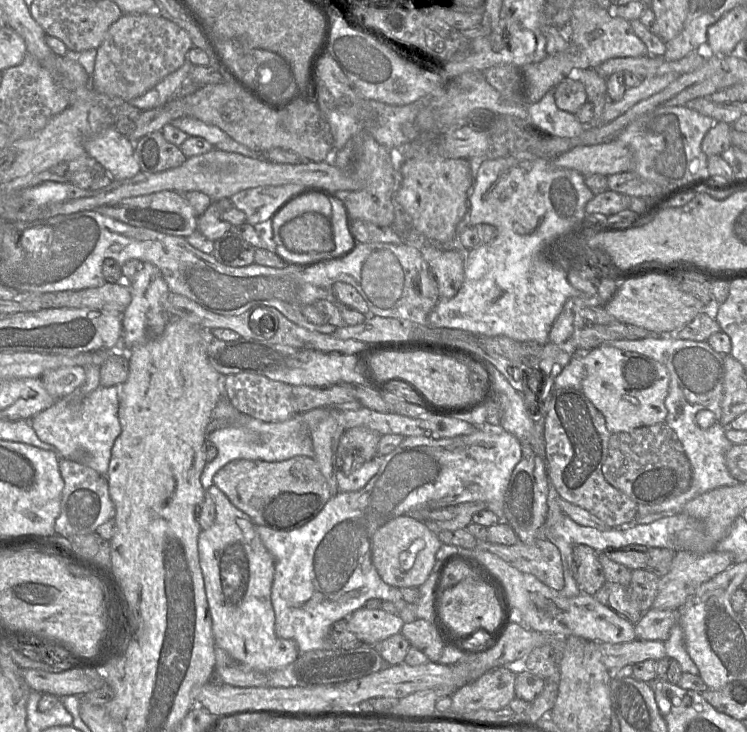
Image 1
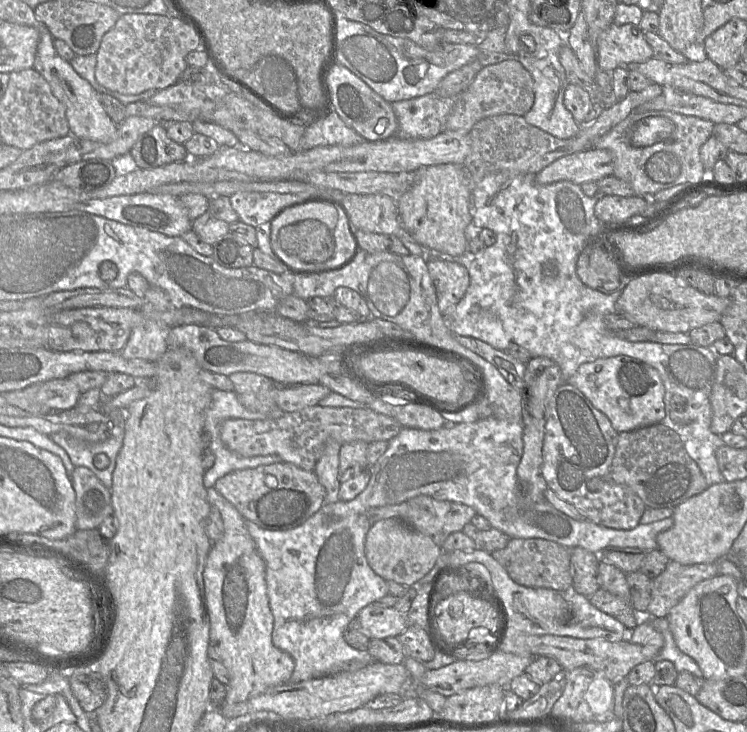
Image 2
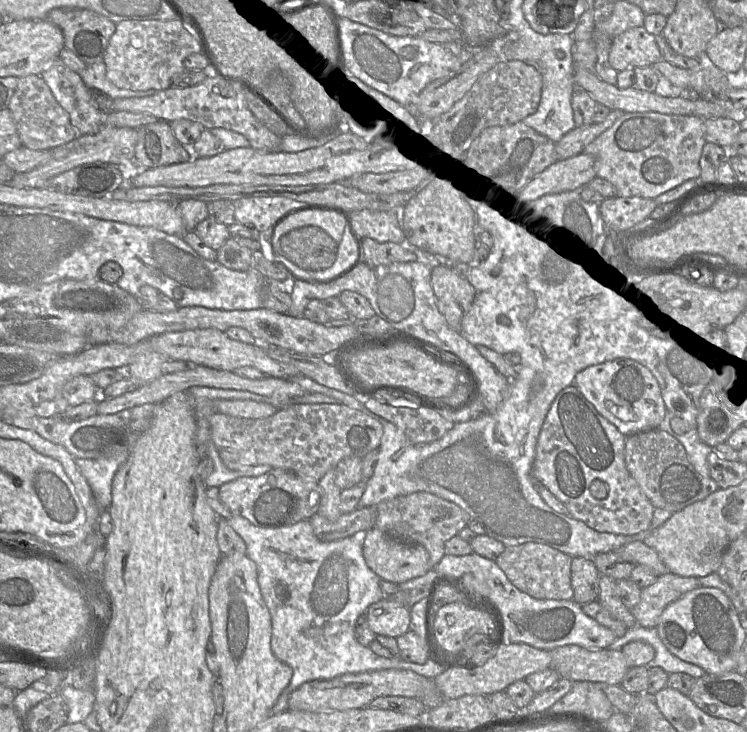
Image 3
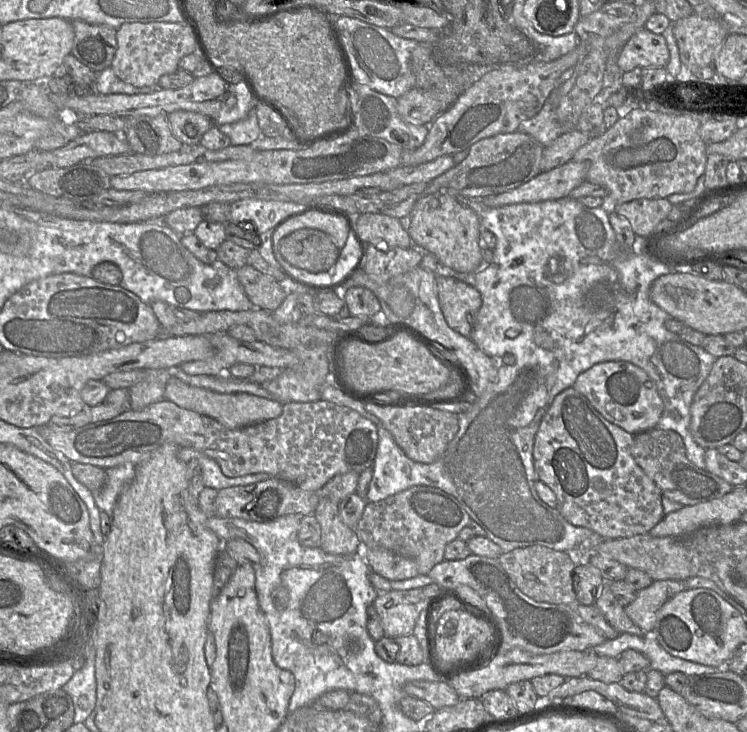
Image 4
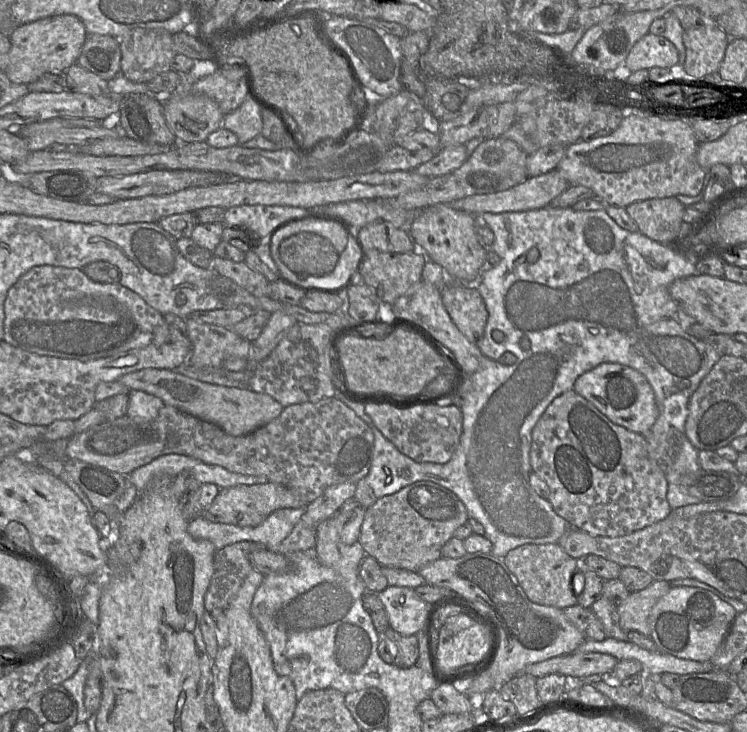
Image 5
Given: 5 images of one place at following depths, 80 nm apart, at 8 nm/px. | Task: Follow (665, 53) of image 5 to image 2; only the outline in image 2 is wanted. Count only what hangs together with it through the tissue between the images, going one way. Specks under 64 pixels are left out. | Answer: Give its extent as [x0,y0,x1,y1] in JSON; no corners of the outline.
[597,23,653,72]

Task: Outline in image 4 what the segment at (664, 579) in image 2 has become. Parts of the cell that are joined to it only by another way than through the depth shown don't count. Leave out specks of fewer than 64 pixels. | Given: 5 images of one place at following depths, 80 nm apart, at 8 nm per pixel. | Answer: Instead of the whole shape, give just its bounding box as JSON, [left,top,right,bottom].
[624,580,687,633]

